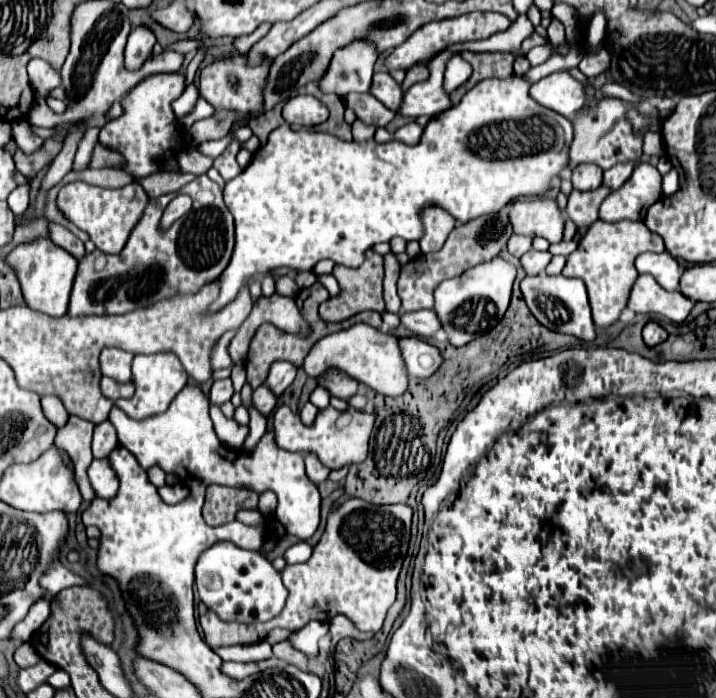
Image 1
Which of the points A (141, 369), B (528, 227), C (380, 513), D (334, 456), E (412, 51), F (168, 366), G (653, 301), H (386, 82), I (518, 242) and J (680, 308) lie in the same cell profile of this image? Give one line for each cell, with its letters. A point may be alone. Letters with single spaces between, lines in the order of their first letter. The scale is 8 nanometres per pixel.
A F
B
C
D
E
G J
H
I

